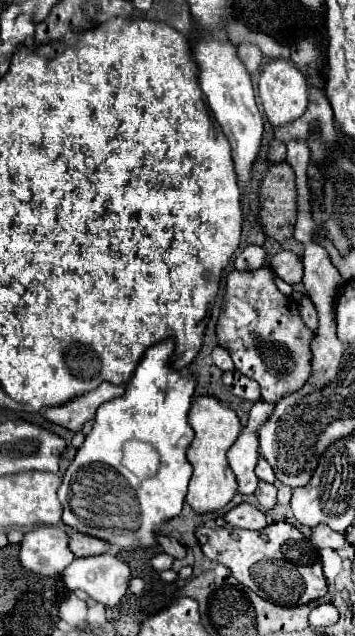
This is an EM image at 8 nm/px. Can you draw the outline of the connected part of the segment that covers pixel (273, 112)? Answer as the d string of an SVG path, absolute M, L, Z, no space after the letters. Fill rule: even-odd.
M272 59L264 65L258 93L264 113L274 127L296 121L308 107L306 77L288 59Z

